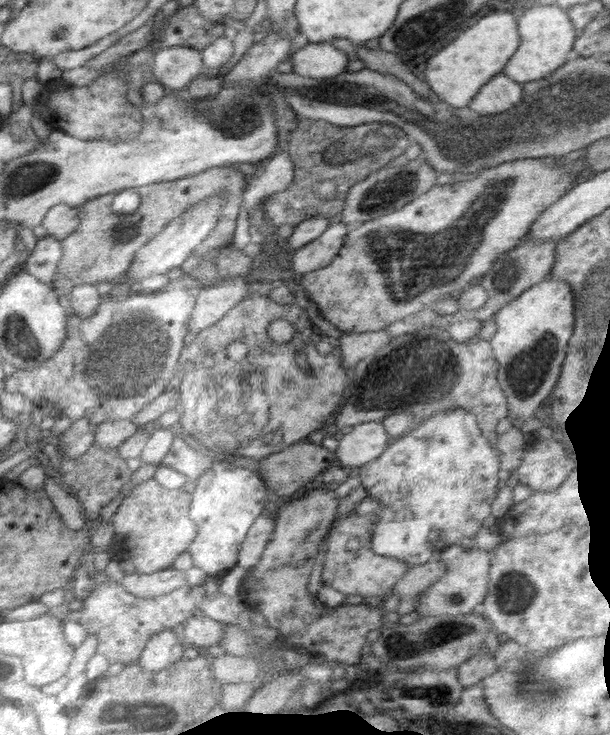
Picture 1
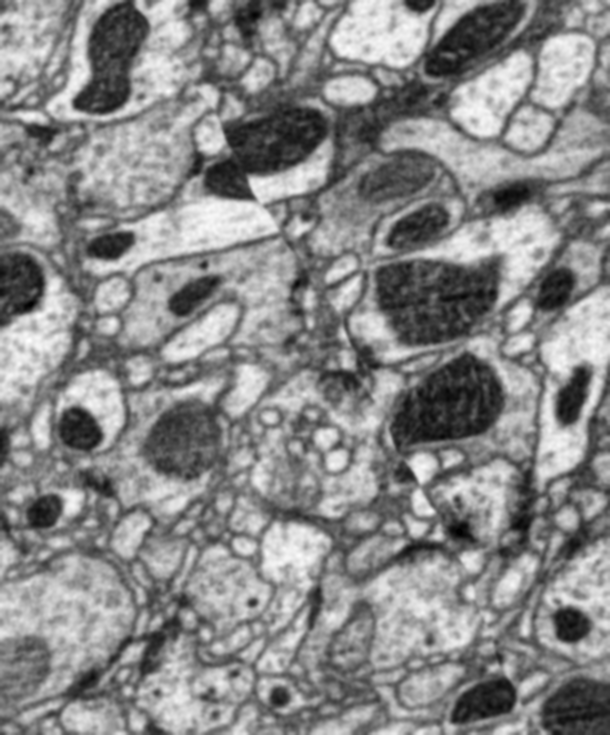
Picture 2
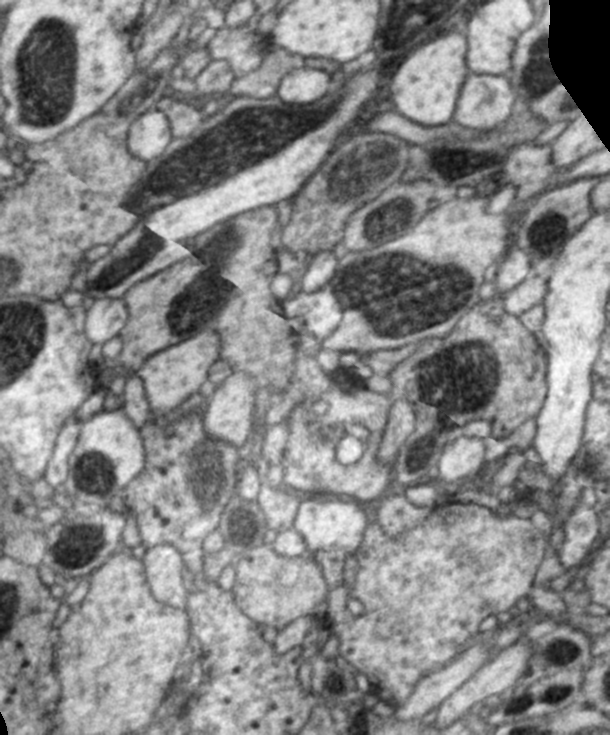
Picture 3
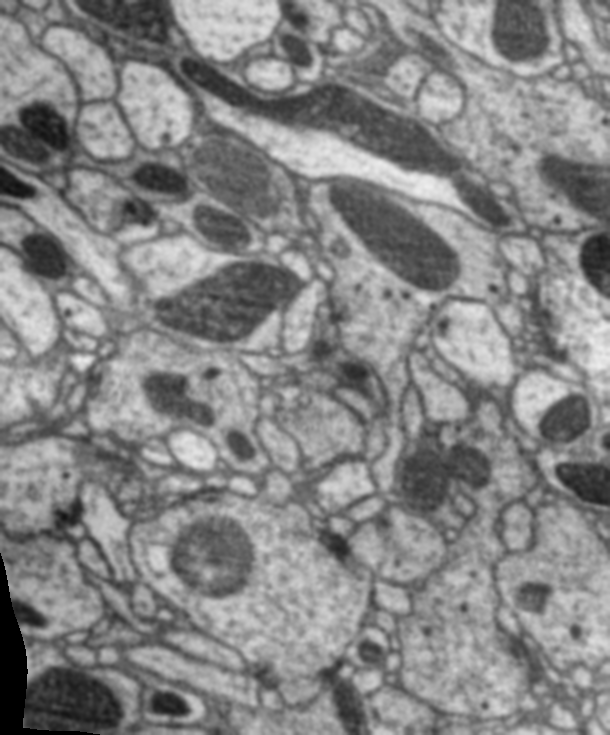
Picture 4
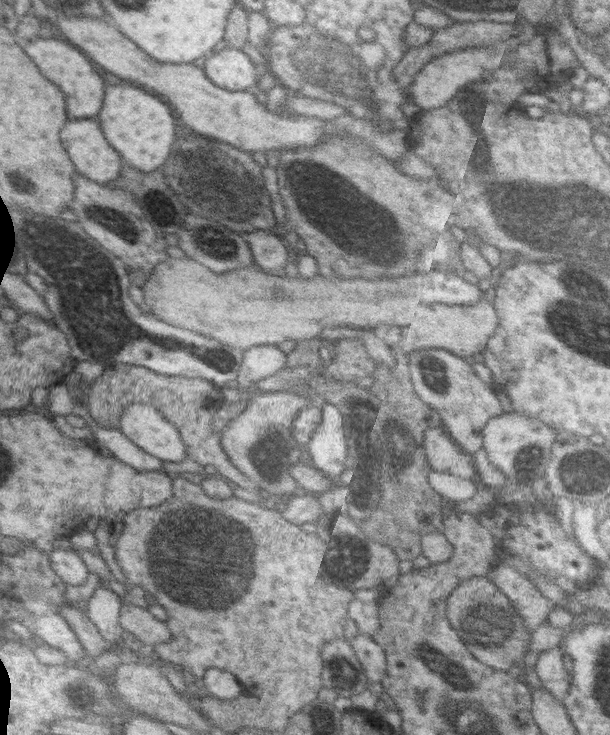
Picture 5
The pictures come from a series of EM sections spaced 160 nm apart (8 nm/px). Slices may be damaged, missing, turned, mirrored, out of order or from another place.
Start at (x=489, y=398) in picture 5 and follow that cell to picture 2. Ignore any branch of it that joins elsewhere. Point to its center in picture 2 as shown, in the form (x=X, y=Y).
(x=213, y=330)

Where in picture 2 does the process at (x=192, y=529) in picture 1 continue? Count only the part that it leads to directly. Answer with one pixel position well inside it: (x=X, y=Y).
(x=226, y=591)

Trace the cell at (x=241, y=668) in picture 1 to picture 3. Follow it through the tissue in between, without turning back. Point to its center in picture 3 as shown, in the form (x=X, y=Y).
(x=433, y=689)

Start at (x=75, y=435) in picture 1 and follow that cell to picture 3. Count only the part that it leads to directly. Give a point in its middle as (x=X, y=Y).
(x=164, y=565)

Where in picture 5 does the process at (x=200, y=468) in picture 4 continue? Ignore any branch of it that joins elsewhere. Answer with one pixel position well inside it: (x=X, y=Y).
(x=142, y=424)

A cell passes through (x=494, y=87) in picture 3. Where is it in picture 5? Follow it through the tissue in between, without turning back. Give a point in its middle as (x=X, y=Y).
(x=82, y=139)

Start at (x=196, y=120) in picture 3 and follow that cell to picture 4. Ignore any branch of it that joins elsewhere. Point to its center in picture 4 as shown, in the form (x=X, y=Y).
(x=402, y=78)

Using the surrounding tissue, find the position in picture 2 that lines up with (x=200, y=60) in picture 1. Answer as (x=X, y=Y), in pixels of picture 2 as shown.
(x=226, y=101)

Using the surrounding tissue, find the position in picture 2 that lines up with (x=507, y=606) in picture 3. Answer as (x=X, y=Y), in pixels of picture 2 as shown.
(x=458, y=647)

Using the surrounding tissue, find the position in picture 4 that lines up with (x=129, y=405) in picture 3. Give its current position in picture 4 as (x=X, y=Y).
(x=519, y=351)

